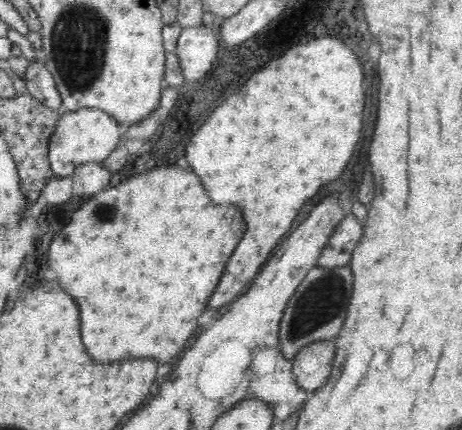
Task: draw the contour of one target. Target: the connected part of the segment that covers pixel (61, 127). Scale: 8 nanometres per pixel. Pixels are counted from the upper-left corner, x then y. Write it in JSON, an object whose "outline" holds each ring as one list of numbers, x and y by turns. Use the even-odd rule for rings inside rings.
{"outline":[[81,108,72,112,61,112,57,120,55,131,49,139,49,161,52,174,57,176,69,176,82,163,102,161,122,141,123,127,119,125,113,116,102,109]]}

